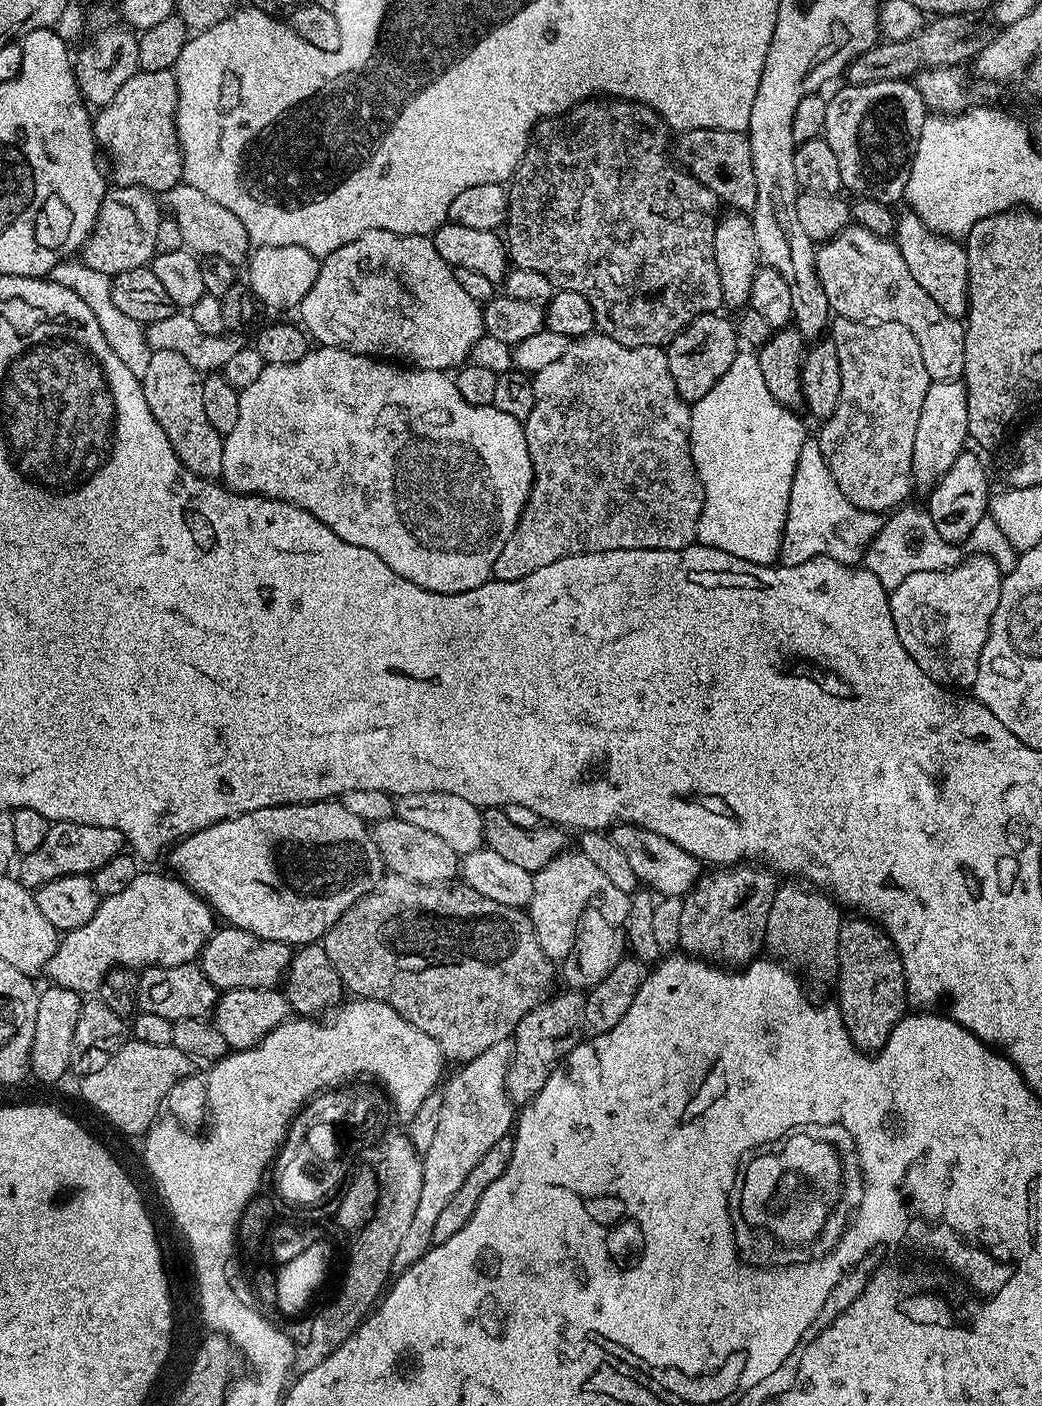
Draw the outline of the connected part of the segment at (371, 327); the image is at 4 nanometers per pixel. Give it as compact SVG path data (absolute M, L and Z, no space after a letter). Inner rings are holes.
M370 230L366 236L354 238L352 244L342 246L334 254L330 254L319 265L319 276L299 304L298 313L300 313L301 318L299 319L303 327L317 345L325 348L341 348L347 352L356 352L359 356L391 358L393 361L403 362L408 366L415 365L418 368L442 372L459 369L471 357L472 348L480 341L482 335L484 309L481 306L480 302L472 300L470 295L464 293L462 287L456 284L454 276L450 274L448 263L443 260L442 254L438 254L438 250L433 248L431 243L426 242L425 237L393 236L386 230Z

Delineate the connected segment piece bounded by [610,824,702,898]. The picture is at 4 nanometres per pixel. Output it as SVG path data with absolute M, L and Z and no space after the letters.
M618 824L611 829L610 835L614 846L618 846L618 850L622 850L622 855L626 857L626 862L630 862L630 870L634 870L637 881L653 893L661 892L664 896L683 898L700 881L701 861L682 850L682 846L674 846L674 842L662 838L662 834L654 834L654 830L646 830L642 826Z

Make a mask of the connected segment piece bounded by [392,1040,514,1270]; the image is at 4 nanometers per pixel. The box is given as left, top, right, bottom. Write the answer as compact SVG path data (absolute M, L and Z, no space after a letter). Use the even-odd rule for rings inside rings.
M508 1040L482 1050L478 1058L461 1063L460 1068L442 1088L442 1114L430 1150L422 1153L422 1198L410 1221L410 1230L394 1254L393 1269L403 1270L418 1262L433 1247L432 1231L446 1202L466 1182L466 1174L478 1166L482 1154L504 1136L514 1124L514 1102L508 1097L508 1067L512 1064L512 1044Z

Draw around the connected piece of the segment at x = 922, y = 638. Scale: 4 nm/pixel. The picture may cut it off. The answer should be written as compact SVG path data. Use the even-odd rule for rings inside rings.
M972 554L944 572L912 574L890 592L894 630L898 630L898 638L906 654L914 658L914 662L918 662L920 669L931 680L952 690L968 690L975 685L982 646L986 646L994 610L998 610L1001 579L999 566L992 558Z

